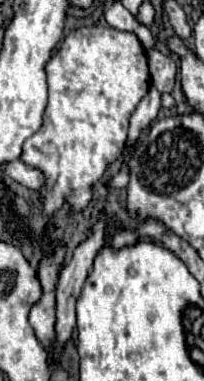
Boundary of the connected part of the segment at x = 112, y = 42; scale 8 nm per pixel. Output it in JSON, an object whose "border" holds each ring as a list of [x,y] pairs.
{"border":[[[79,27],[65,37],[45,73],[49,103],[43,127],[25,141],[21,159],[47,175],[47,185],[41,191],[47,211],[57,211],[68,202],[76,213],[91,201],[92,187],[109,165],[107,157],[121,157],[125,151],[129,117],[151,87],[147,57],[133,33],[111,27]]]}

